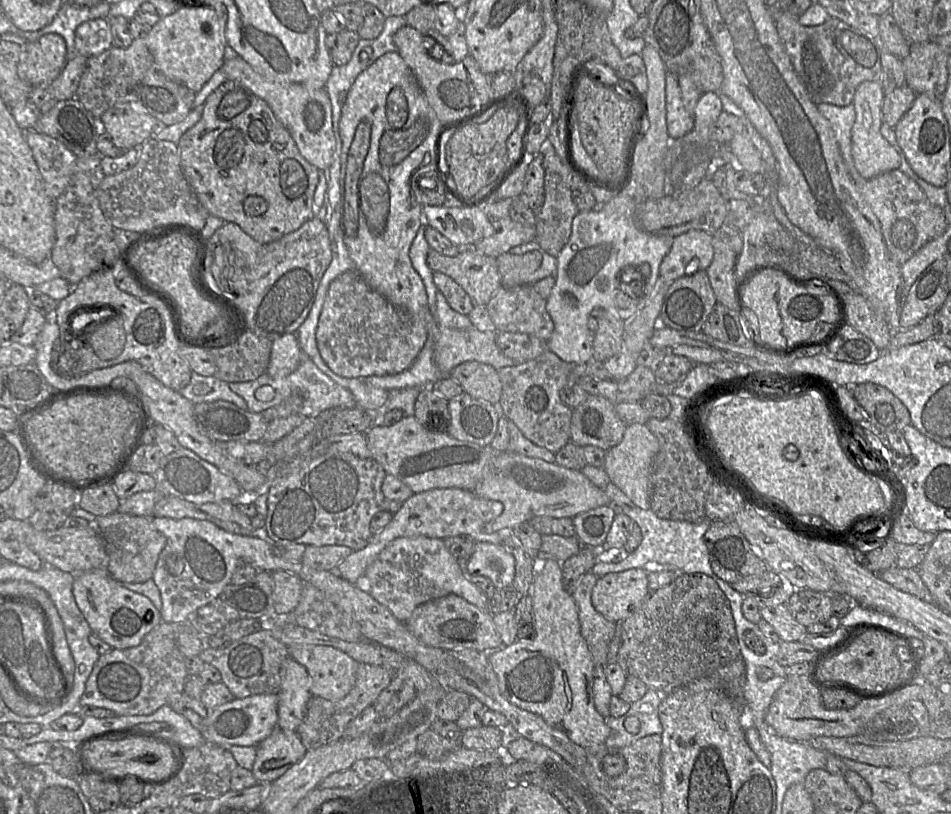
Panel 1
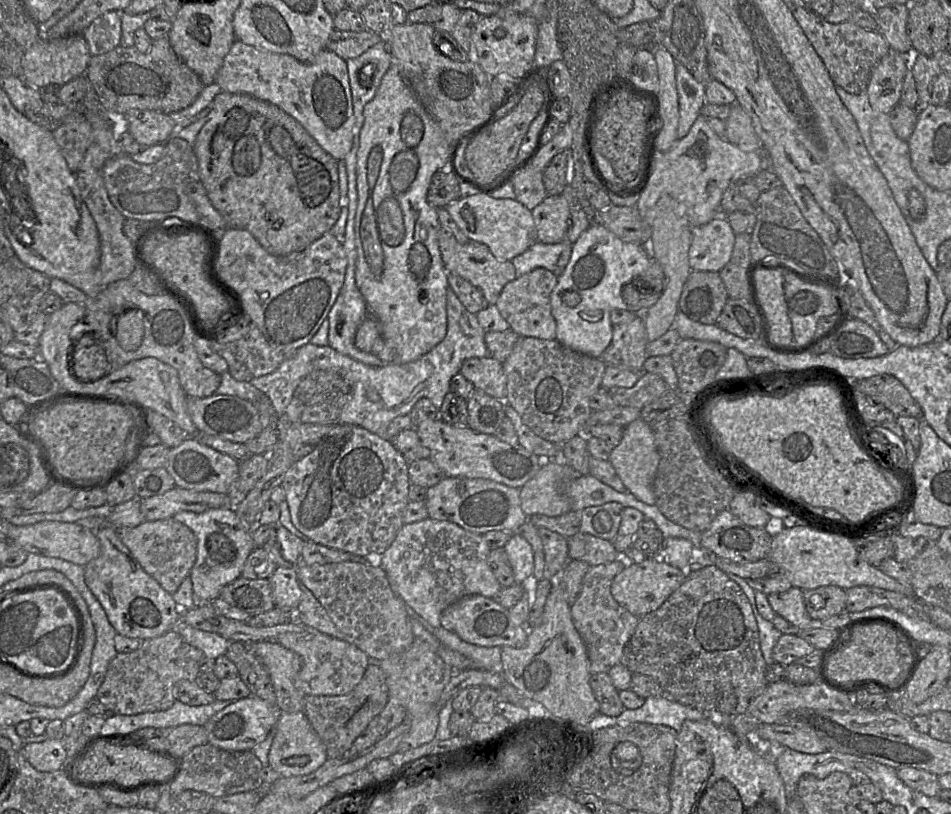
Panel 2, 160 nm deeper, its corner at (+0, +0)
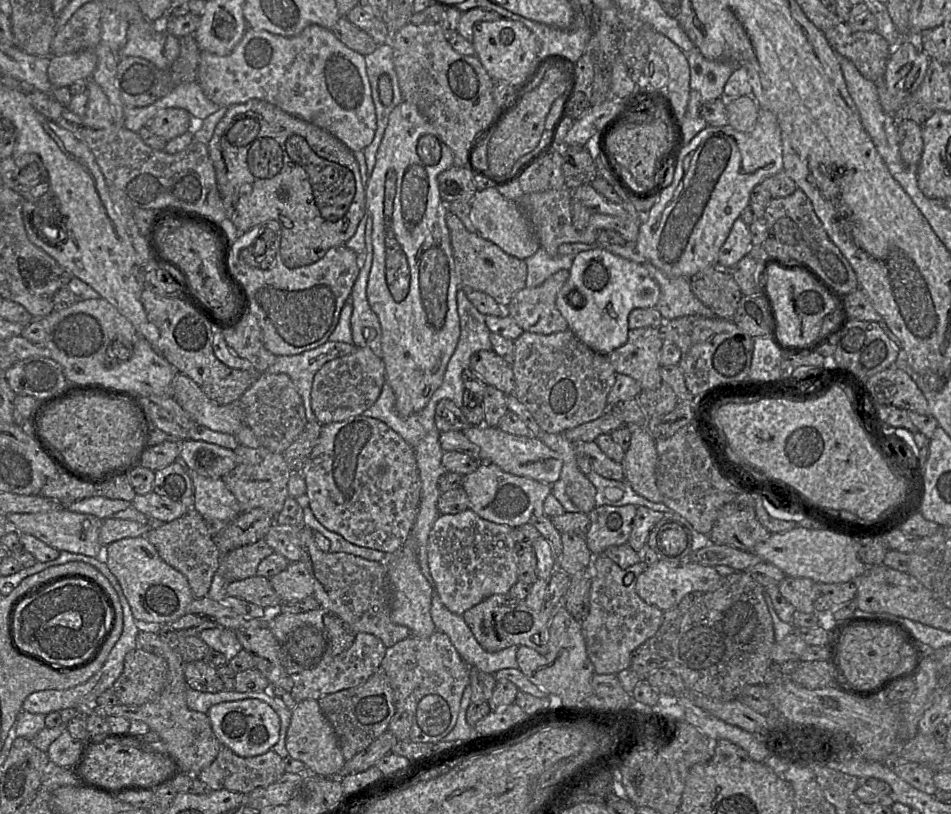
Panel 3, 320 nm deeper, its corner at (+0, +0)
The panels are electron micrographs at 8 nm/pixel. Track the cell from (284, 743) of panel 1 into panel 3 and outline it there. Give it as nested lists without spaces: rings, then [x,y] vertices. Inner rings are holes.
[[[299,701],[291,711],[291,721],[286,733],[288,756],[303,762],[312,775],[337,777],[346,761],[334,729],[322,713],[318,701]]]

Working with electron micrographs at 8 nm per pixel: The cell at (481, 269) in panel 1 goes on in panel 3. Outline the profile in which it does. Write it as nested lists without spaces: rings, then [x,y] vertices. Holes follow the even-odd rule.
[[[448,210],[446,224],[462,288],[484,292],[493,297],[500,306],[508,306],[513,296],[526,287],[527,264],[525,260],[506,254],[477,232],[470,232],[462,221]]]

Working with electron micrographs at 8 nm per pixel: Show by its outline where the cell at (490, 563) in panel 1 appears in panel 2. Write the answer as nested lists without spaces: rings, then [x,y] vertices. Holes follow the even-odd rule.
[[[513,533],[503,549],[513,569],[515,583],[521,584],[534,571],[532,546],[518,533]]]

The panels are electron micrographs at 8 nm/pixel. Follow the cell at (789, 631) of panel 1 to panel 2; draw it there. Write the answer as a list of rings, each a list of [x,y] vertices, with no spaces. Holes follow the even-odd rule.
[[[796,587],[781,593],[768,595],[768,601],[774,612],[797,626],[800,630],[822,628],[819,622],[811,619],[804,605],[803,591]]]

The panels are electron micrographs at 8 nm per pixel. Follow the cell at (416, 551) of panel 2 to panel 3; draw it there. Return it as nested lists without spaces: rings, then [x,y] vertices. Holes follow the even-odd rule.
[[[470,509],[457,514],[439,515],[429,533],[427,557],[435,593],[449,611],[462,615],[492,595],[508,594],[510,588],[518,582],[513,531],[512,527],[485,520]]]

